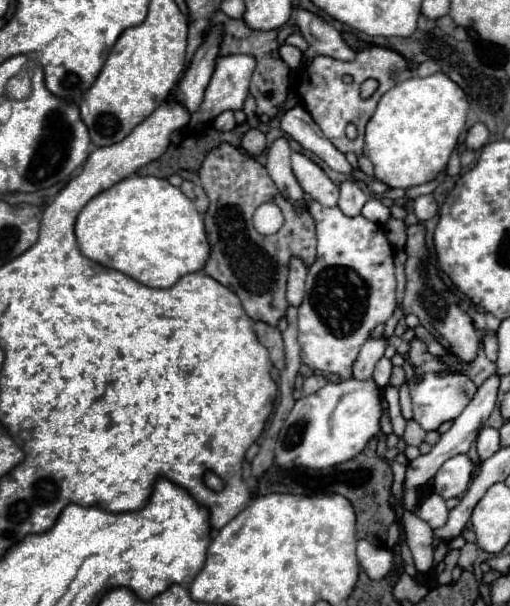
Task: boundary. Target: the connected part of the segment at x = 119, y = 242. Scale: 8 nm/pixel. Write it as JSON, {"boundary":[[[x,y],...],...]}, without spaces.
{"boundary":[[[131,176],[95,196],[79,212],[75,236],[89,260],[119,270],[149,288],[171,288],[179,278],[203,270],[209,256],[197,208],[179,188],[155,176]]]}

